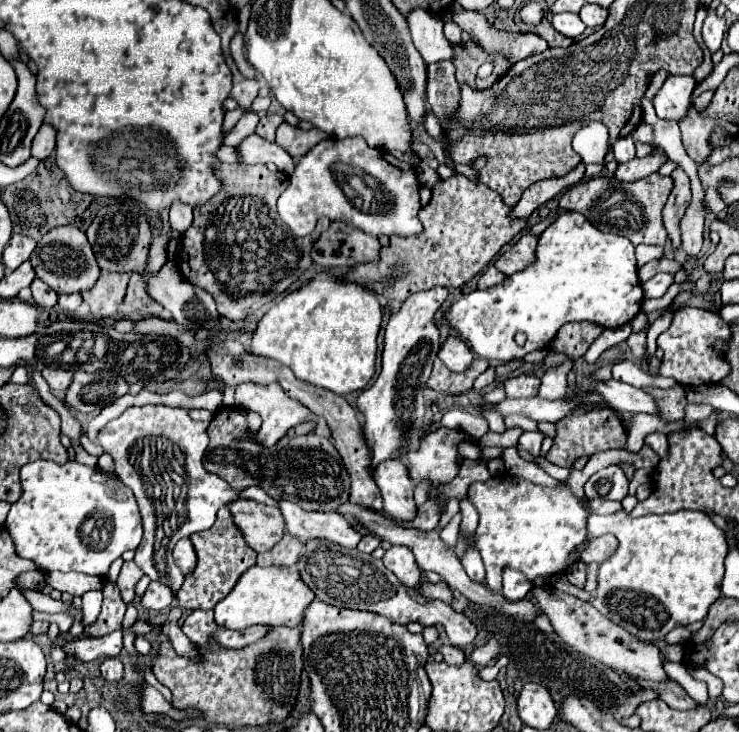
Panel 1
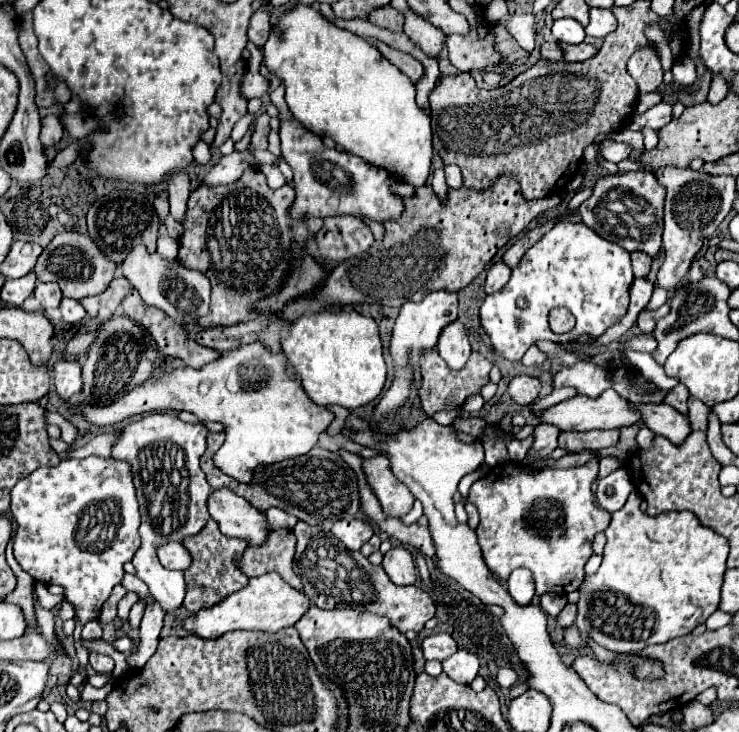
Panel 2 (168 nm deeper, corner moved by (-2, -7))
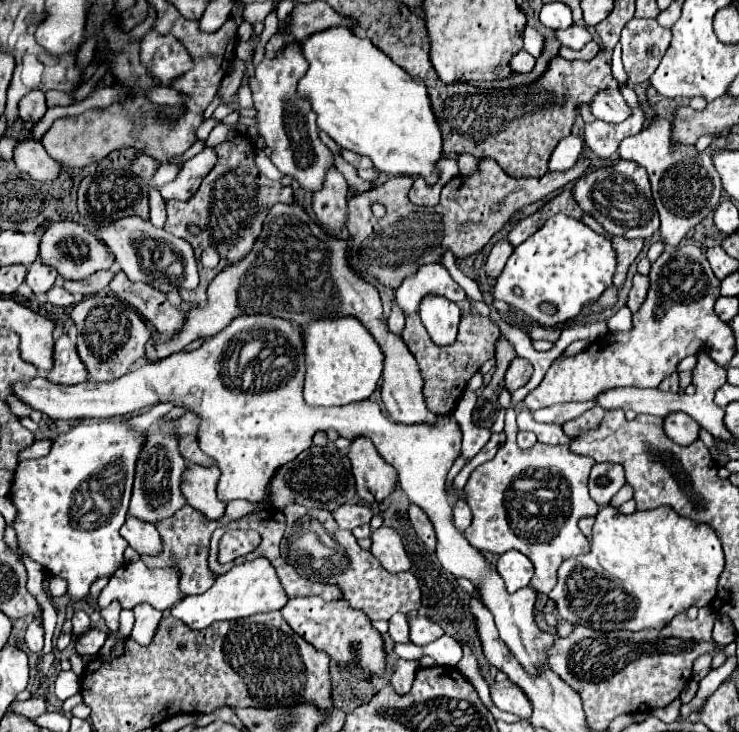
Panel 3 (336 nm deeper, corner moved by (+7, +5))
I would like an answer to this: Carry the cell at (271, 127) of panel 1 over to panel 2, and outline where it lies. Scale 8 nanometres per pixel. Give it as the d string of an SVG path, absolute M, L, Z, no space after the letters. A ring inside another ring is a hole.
M261 114L257 116L255 120L255 131L253 133L253 138L251 138L251 146L257 148L257 150L267 150L267 136L271 132L269 128L269 114Z

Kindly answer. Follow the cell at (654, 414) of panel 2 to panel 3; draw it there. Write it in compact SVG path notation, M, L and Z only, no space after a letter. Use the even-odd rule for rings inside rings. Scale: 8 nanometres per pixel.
M682 412L670 414L666 418L664 428L666 428L668 438L680 446L690 446L694 440L698 440L698 434L700 434L700 424Z

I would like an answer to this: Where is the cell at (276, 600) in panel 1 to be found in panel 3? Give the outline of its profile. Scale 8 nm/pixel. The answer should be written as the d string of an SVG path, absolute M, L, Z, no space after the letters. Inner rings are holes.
M256 558L244 564L232 566L224 576L220 576L212 588L208 588L204 594L198 596L186 596L184 600L176 602L170 610L170 614L178 620L182 620L192 630L204 630L212 622L218 620L236 620L260 612L272 612L282 610L288 602L288 596L278 580L278 574L268 558Z

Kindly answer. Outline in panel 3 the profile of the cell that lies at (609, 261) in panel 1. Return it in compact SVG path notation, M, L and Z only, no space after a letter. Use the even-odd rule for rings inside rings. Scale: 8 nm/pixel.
M556 214L534 236L514 248L504 272L496 280L494 298L508 302L542 326L556 326L580 316L588 302L610 288L614 270L616 252L608 238L596 234L580 220ZM516 286L522 290L522 296L514 294ZM542 304L554 306L554 312L544 312Z

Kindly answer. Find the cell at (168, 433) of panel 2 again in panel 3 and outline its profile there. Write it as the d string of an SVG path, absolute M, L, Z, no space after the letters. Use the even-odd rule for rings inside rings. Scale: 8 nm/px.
M176 420L164 422L164 426L156 428L156 432L148 432L148 440L140 452L138 466L136 466L136 480L134 480L134 490L132 490L132 500L130 500L130 514L144 520L144 522L158 522L162 518L172 516L178 508L186 504L182 500L180 492L180 480L182 472L186 470L186 462L182 454L178 452L178 440L172 436L170 428Z

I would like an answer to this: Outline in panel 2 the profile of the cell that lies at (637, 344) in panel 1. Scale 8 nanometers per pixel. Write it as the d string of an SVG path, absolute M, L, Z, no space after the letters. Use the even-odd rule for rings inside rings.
M665 304L665 306L661 306L661 308L655 310L655 312L641 312L641 314L639 314L639 320L637 320L637 326L639 326L641 334L653 334L655 324L659 322L659 318L667 316L669 310L671 310L669 304Z

